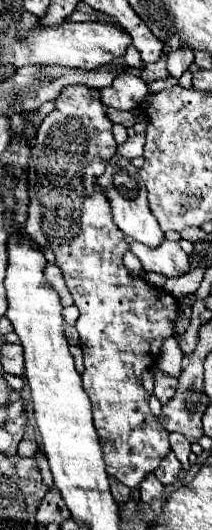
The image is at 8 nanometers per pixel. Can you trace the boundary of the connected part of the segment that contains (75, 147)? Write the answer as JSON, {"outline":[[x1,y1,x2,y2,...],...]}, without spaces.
{"outline":[[69,85,55,99,55,111,51,111,39,125,37,137,31,149,29,161,29,217,25,233,35,239,39,247,51,249,55,261,63,271,65,283,73,295,79,319,75,323,79,331,79,347,83,351,83,389,93,403,93,421,101,441,107,473,117,477,129,489,137,489,139,483,159,467,161,459,171,449,169,433,159,425,159,419,149,409,149,393,141,385,141,373,155,365,151,349,161,349,163,341,175,335,175,321,179,303,165,289,151,287,143,277,135,277,123,265,123,253,129,249,125,235,117,229,111,217,111,205,97,179,105,171,107,161,115,155,117,143,111,135,111,121,101,103,97,89,85,85]]}

